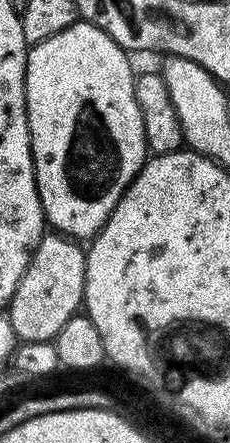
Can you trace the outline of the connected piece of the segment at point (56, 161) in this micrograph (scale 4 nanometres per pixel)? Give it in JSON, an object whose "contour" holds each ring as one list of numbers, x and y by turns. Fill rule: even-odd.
{"contour":[[76,21,69,29,61,29,53,37,34,44,27,52,27,120,29,121,29,133,31,134,31,155,35,158,35,180,37,181,37,193,41,197,43,214,46,222,51,223,56,232,68,236,76,241,90,241,95,238,109,221,117,201,125,193,125,189,137,177,143,164,149,158,147,142,145,141,145,121,141,121,141,105,137,105,137,93,135,92,136,72,131,71,131,63,128,52,113,41,101,29,97,29,86,21]]}

